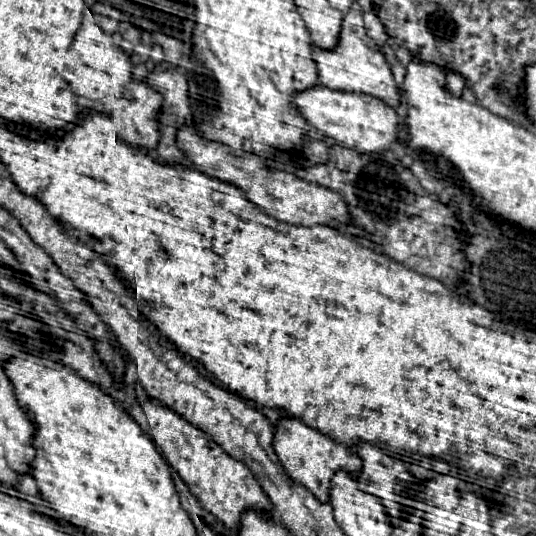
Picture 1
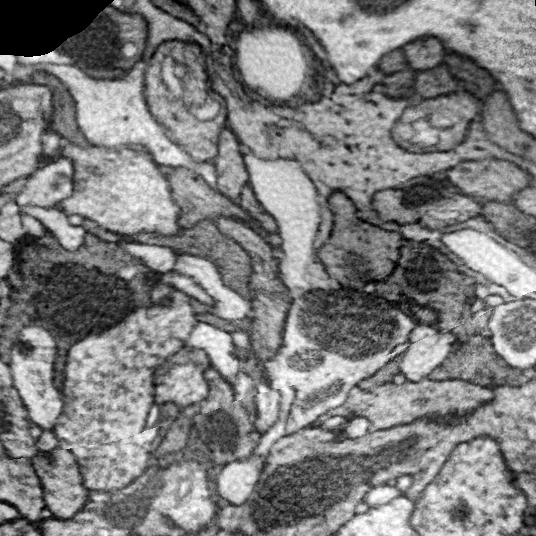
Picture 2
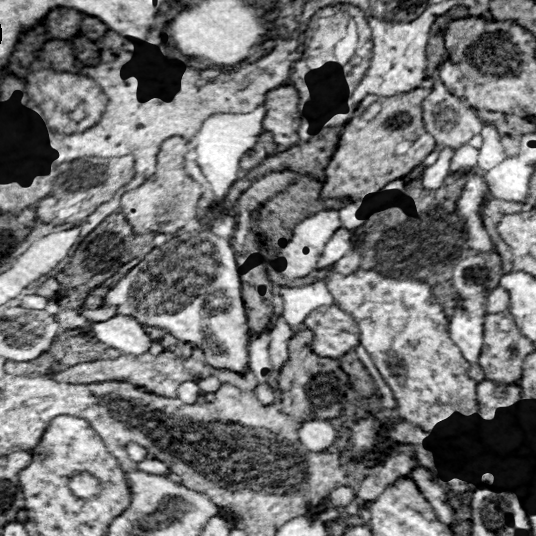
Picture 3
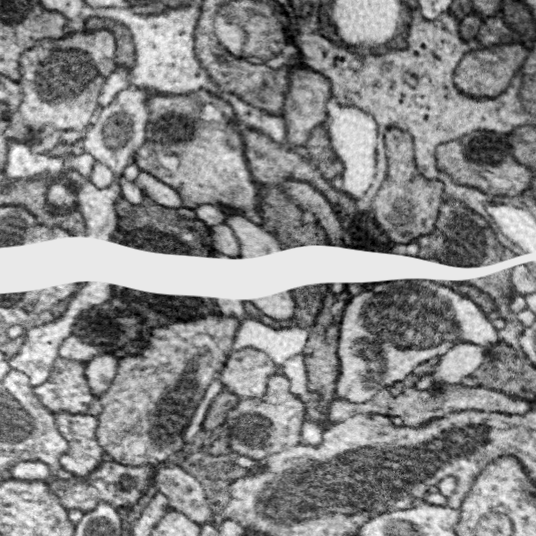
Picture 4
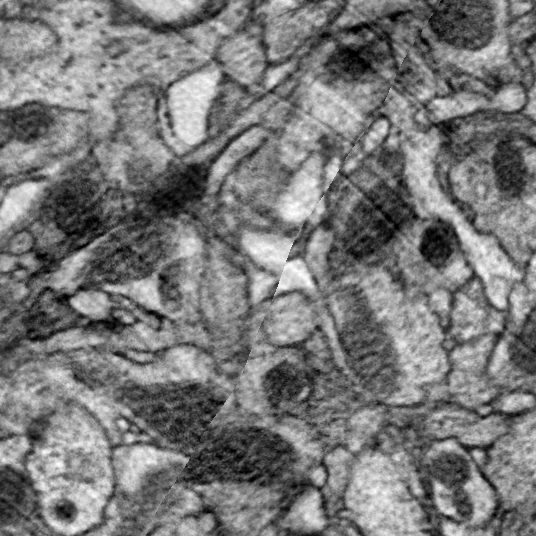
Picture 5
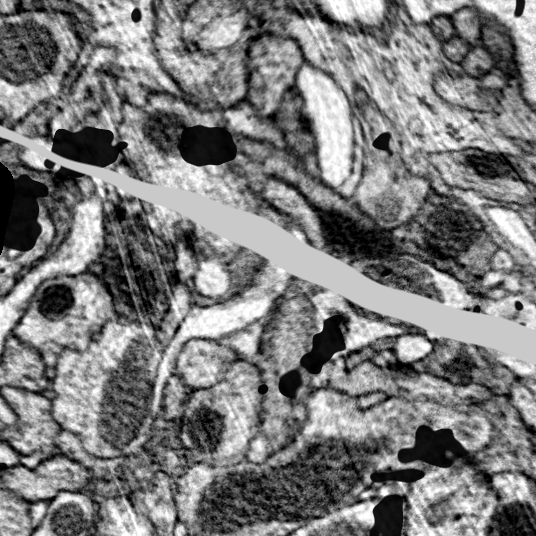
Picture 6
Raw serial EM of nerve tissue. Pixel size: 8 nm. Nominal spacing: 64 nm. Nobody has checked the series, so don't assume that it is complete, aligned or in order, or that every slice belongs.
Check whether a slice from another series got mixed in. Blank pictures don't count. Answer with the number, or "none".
1

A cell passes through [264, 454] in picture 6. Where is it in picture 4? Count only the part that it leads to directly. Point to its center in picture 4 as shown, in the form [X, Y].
[312, 431]

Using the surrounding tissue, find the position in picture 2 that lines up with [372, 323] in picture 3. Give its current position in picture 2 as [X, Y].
[142, 374]

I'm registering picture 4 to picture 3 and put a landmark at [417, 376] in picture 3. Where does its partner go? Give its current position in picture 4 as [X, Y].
[153, 413]

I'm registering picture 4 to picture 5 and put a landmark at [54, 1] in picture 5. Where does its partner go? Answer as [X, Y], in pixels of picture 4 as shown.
[454, 31]

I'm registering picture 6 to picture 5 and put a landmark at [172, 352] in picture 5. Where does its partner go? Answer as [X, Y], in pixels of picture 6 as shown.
[332, 398]

